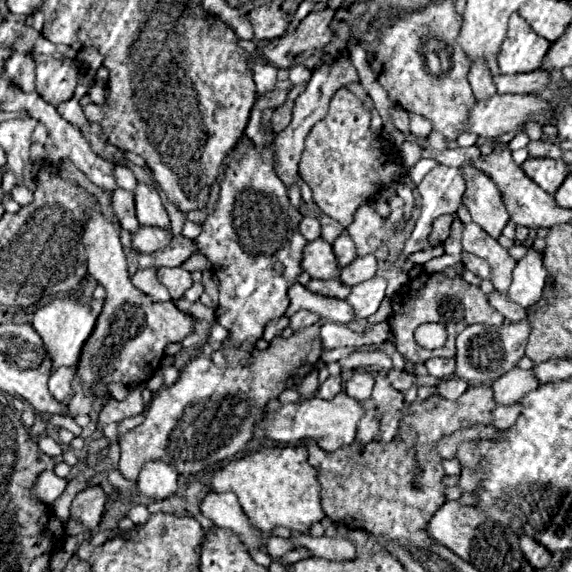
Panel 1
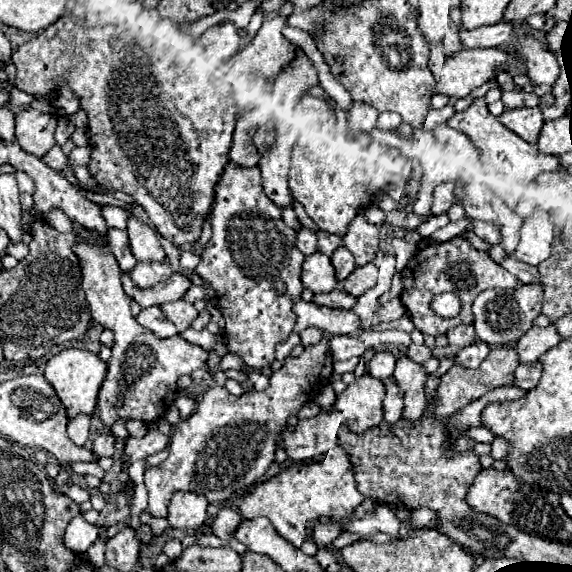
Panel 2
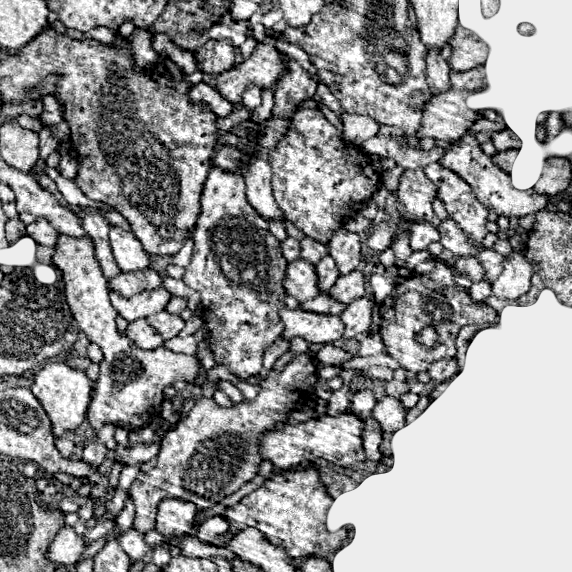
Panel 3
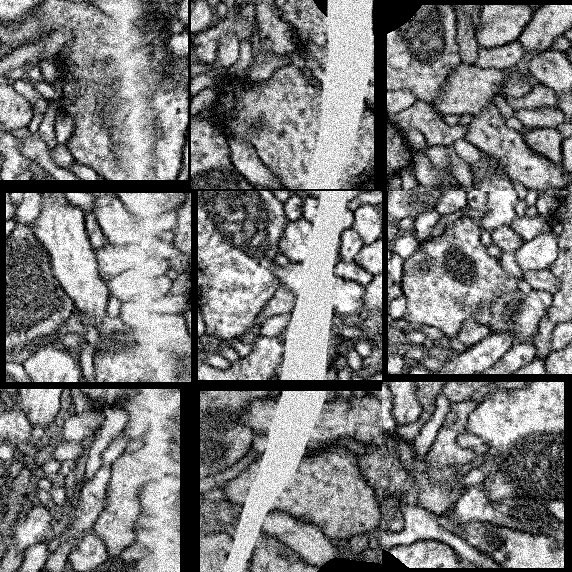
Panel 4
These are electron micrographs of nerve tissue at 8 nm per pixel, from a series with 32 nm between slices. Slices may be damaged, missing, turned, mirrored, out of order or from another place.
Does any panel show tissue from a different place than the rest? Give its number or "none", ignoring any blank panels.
none

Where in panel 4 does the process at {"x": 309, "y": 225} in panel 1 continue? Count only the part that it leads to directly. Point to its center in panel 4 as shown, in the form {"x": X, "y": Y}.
{"x": 293, "y": 209}

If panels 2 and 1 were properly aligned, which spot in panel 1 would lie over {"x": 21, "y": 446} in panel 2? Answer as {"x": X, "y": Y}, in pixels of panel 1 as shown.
{"x": 0, "y": 392}

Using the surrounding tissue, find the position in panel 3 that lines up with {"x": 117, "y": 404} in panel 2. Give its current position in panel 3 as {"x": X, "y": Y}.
{"x": 104, "y": 415}

